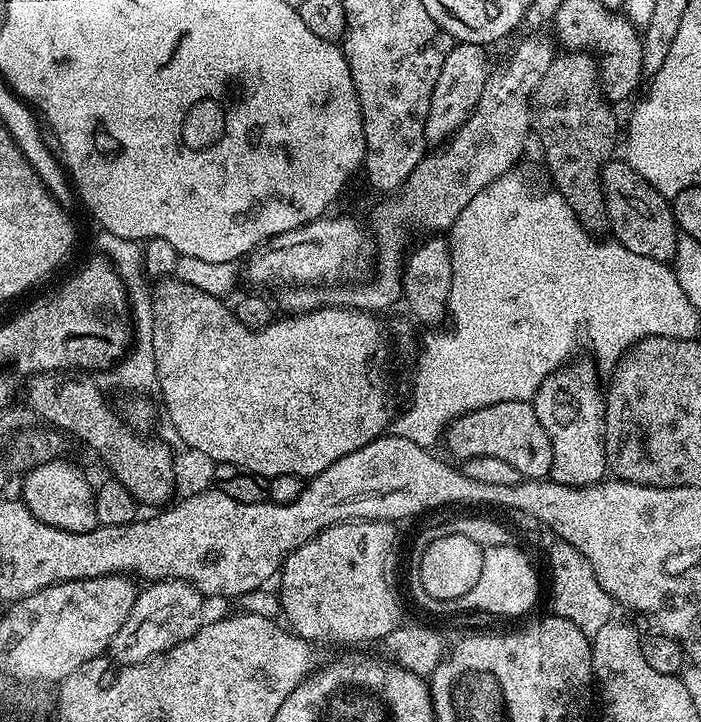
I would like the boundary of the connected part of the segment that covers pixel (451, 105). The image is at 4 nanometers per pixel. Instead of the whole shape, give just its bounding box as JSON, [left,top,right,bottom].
[426,43,490,146]

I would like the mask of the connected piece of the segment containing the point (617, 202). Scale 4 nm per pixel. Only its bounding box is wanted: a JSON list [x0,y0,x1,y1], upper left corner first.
[600,159,678,261]

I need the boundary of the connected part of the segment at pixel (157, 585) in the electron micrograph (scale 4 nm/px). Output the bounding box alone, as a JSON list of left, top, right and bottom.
[107,580,206,666]

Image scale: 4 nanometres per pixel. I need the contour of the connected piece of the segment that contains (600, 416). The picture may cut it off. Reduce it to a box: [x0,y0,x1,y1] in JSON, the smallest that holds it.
[530,363,608,488]

